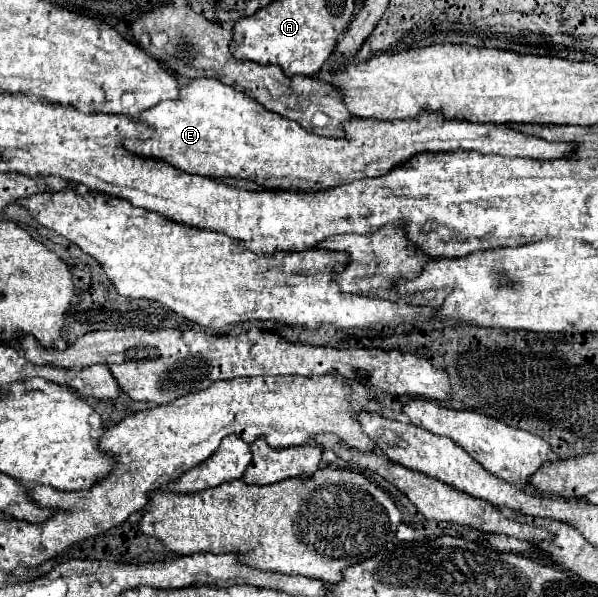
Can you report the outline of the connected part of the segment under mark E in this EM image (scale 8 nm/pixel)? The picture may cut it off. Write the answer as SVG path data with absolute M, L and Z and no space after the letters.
M191 79L179 89L179 97L173 101L163 101L141 115L135 121L153 127L153 135L149 139L125 139L123 147L141 157L153 157L157 161L167 161L169 165L207 177L239 177L251 179L265 189L313 189L325 191L331 187L347 185L357 179L379 177L391 171L395 165L403 165L407 157L423 151L459 151L473 149L479 153L495 153L509 157L531 157L531 159L557 159L571 153L571 143L561 141L543 141L539 137L523 135L507 125L495 123L469 123L469 121L449 121L441 113L423 113L415 119L403 121L375 121L375 119L351 119L345 123L345 137L329 139L315 133L309 133L299 123L283 119L263 105L251 101L251 97L223 85L219 79Z

